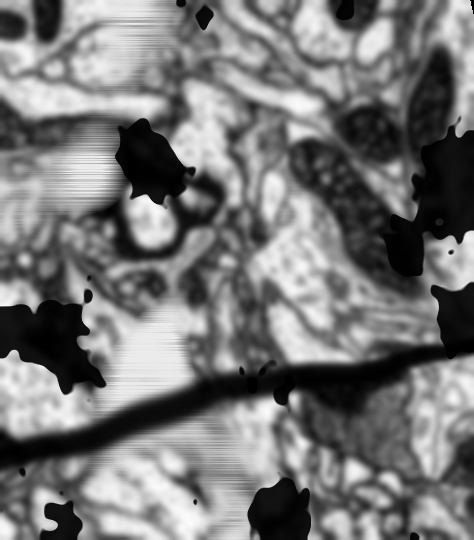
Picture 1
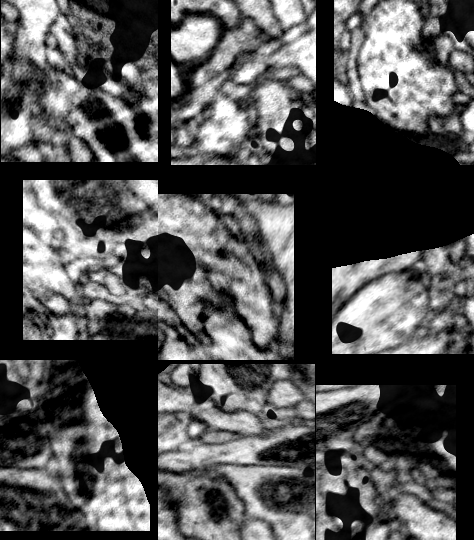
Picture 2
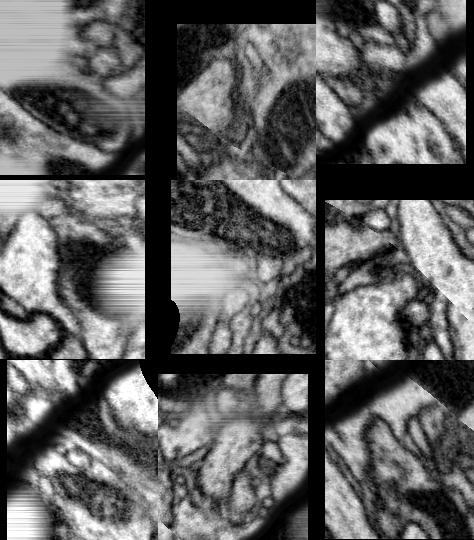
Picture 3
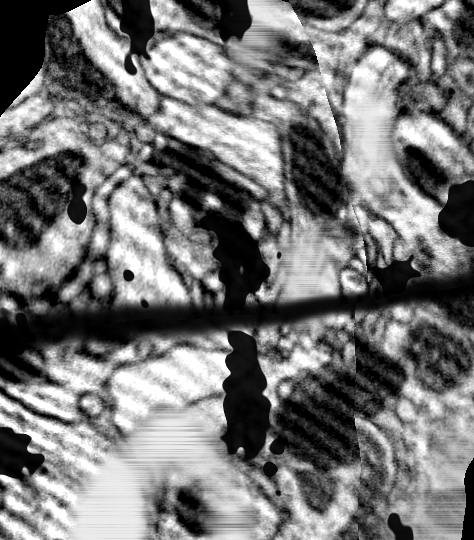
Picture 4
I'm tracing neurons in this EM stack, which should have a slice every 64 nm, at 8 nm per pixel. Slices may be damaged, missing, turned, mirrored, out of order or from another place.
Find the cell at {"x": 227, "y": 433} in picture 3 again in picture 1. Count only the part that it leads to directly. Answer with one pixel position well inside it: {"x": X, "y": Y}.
{"x": 227, "y": 322}

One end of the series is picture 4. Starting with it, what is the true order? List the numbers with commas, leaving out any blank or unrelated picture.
4, 3, 2, 1

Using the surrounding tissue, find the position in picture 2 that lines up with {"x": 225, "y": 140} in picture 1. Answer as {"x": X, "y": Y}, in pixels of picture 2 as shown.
{"x": 178, "y": 522}

